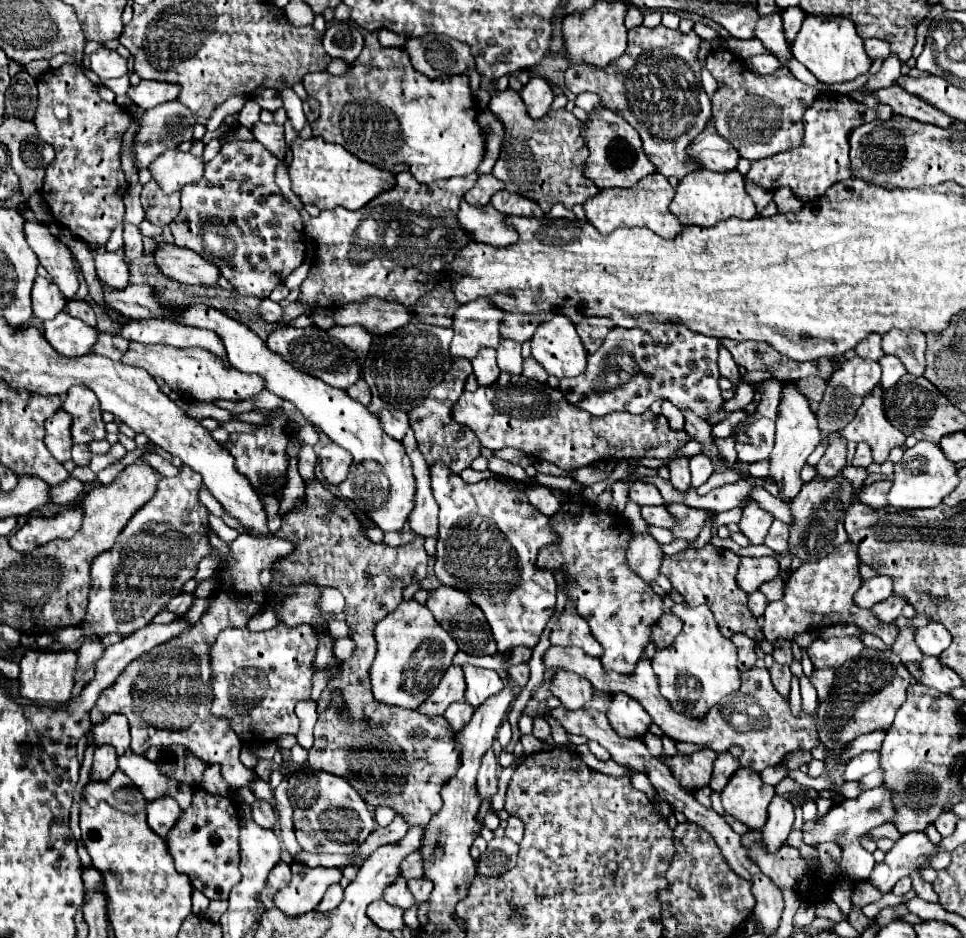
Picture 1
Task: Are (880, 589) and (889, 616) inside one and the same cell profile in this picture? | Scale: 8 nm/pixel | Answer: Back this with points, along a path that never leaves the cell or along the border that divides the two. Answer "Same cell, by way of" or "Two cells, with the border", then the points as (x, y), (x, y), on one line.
Two cells, with the border (872, 609), (875, 607), (875, 604), (879, 604), (879, 602), (886, 600), (893, 593)

